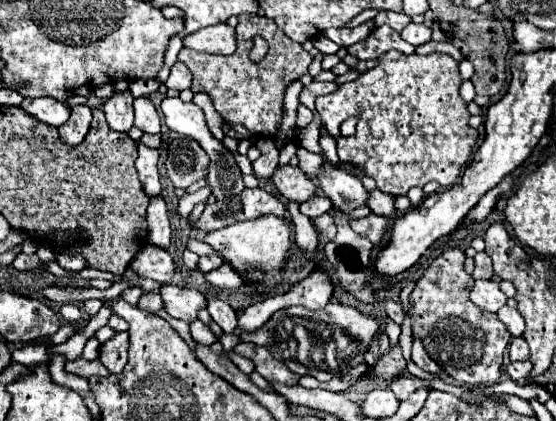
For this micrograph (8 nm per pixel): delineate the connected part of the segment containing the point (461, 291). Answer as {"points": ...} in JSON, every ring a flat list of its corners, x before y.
{"points":[[448,248,444,254,434,258,410,294,412,334,422,340,428,356,460,384,490,386,500,378,502,354,510,344,512,334,500,322,498,314,486,312,470,302,468,294,472,282,474,278,464,270,462,250]]}

